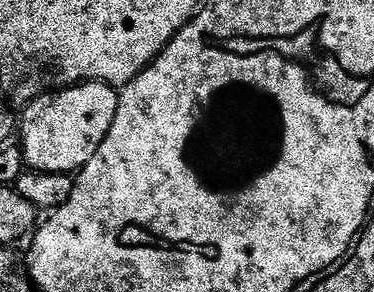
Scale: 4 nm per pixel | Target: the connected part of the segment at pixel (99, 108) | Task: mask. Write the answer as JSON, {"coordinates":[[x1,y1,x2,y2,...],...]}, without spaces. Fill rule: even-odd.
{"coordinates":[[97,82,72,84,37,96,20,116,20,147,26,168,36,172,77,173,100,150,118,109,118,92]]}

